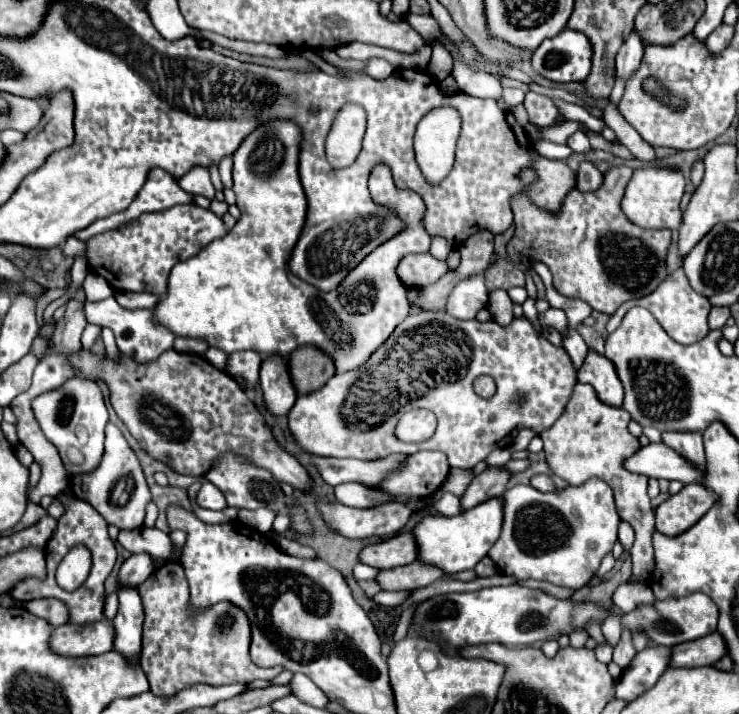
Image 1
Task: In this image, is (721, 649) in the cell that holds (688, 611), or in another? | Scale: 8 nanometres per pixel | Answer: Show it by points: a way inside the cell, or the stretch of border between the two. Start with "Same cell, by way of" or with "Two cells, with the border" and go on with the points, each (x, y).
Two cells, with the border (672, 648), (674, 646), (679, 646), (679, 643), (691, 642), (695, 639), (703, 638), (705, 635), (710, 635), (713, 631), (717, 630)

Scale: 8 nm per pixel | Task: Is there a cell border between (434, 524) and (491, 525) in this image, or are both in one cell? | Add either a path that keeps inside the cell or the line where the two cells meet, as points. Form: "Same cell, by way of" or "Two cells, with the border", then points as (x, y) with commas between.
Same cell, by way of (491, 530)

